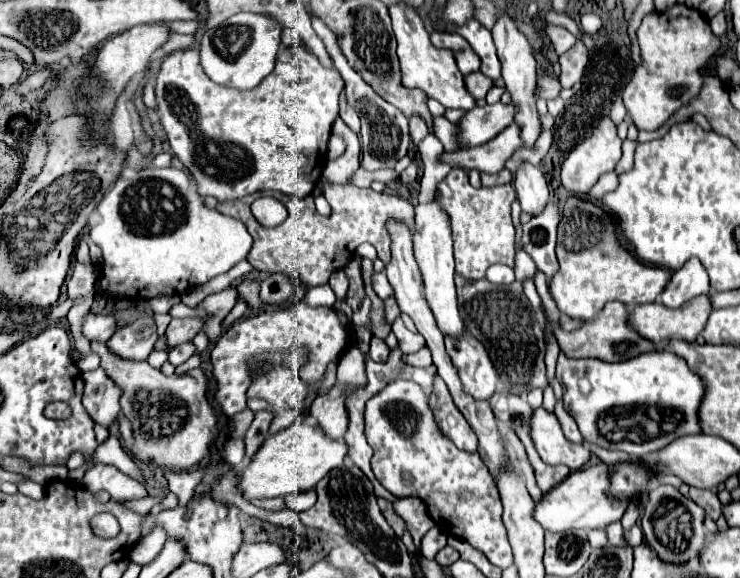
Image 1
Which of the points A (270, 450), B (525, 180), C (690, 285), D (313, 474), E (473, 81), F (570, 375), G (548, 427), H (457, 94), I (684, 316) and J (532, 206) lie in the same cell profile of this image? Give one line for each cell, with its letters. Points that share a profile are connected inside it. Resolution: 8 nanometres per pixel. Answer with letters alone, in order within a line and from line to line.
A D
B J
C
E
F
G
H
I

